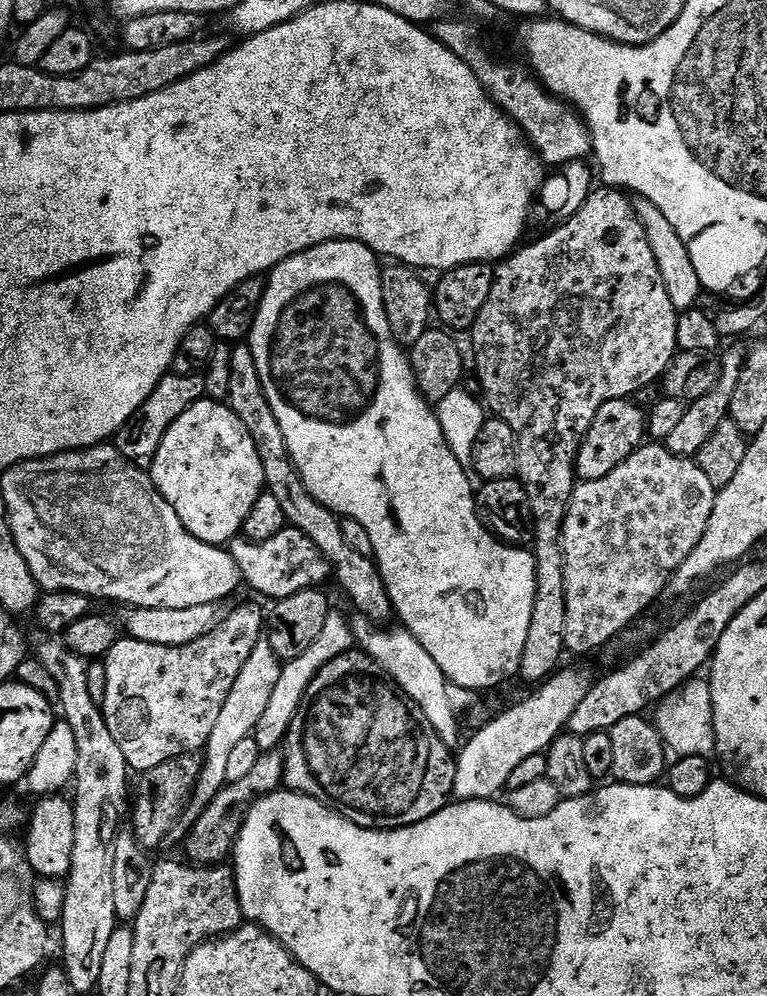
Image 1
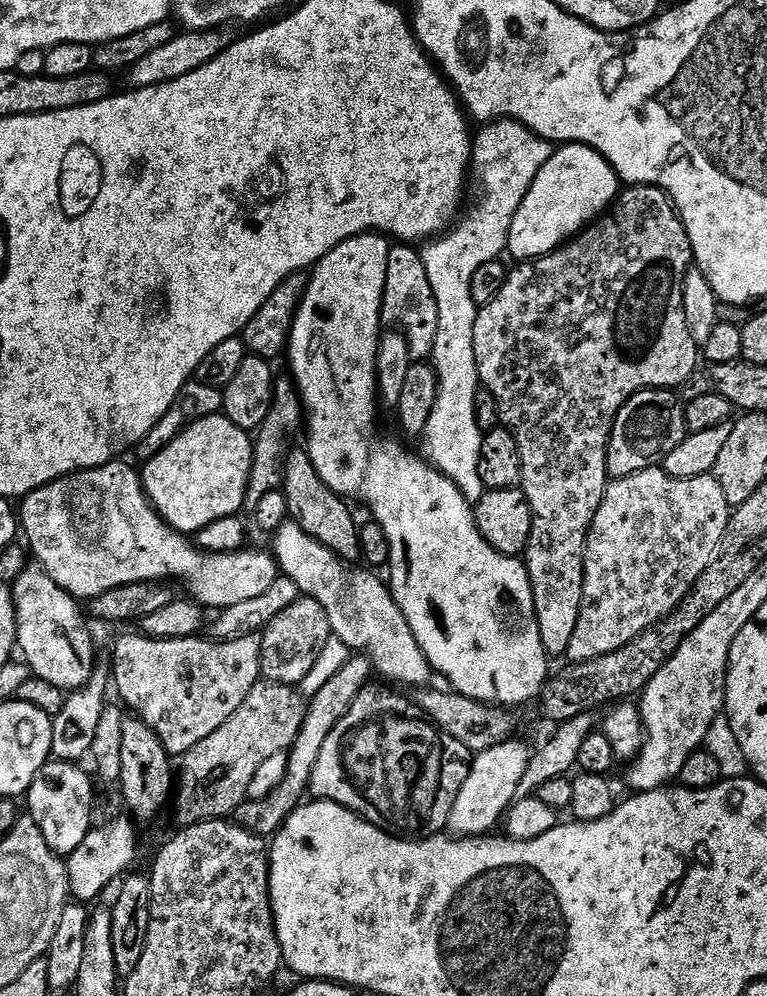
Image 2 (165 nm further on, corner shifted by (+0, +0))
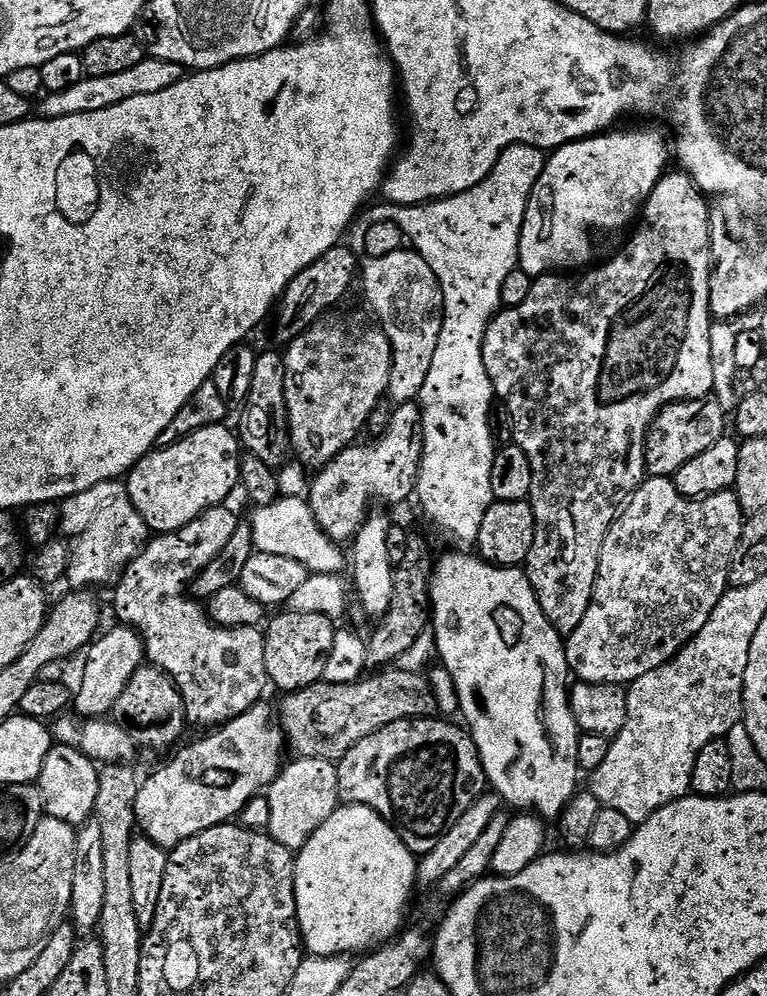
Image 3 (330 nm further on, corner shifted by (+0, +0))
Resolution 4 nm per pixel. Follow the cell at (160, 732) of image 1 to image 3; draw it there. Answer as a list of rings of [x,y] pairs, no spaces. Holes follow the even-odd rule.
[[[228,506],[208,508],[186,526],[176,532],[162,532],[153,535],[144,548],[130,562],[128,569],[120,575],[114,585],[116,593],[112,596],[112,608],[121,625],[136,629],[144,639],[144,655],[153,668],[160,668],[178,686],[184,699],[184,715],[187,723],[201,724],[204,730],[221,726],[248,712],[261,702],[264,687],[270,681],[266,674],[266,650],[264,634],[260,628],[222,628],[210,622],[210,617],[195,599],[189,598],[176,588],[187,589],[202,570],[218,558],[220,551],[230,538],[238,523],[238,516]]]

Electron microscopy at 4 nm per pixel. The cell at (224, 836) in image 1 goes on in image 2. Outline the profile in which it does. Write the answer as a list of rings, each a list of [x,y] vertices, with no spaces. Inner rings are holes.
[[[349,655],[346,666],[342,666],[342,670],[338,670],[338,674],[334,674],[334,678],[330,678],[330,682],[326,682],[326,686],[322,686],[318,694],[310,697],[310,705],[306,718],[302,722],[302,730],[288,752],[288,773],[285,780],[268,797],[261,800],[245,800],[234,813],[235,823],[241,828],[253,829],[257,836],[275,837],[283,824],[288,821],[290,813],[299,808],[305,799],[308,783],[314,774],[314,766],[318,762],[318,754],[322,754],[322,746],[326,743],[326,738],[330,738],[330,730],[334,730],[337,722],[348,713],[354,698],[358,698],[360,691],[368,687],[373,676],[372,662],[367,656]]]

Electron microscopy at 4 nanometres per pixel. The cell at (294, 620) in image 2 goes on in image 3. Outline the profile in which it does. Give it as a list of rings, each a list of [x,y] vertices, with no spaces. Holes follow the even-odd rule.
[[[280,610],[276,617],[267,621],[263,629],[264,649],[266,650],[266,674],[274,689],[281,688],[281,693],[287,694],[297,692],[303,688],[309,688],[312,684],[321,683],[324,680],[326,662],[330,658],[330,650],[334,650],[334,634],[338,628],[333,617],[323,616],[322,614],[298,614]]]

